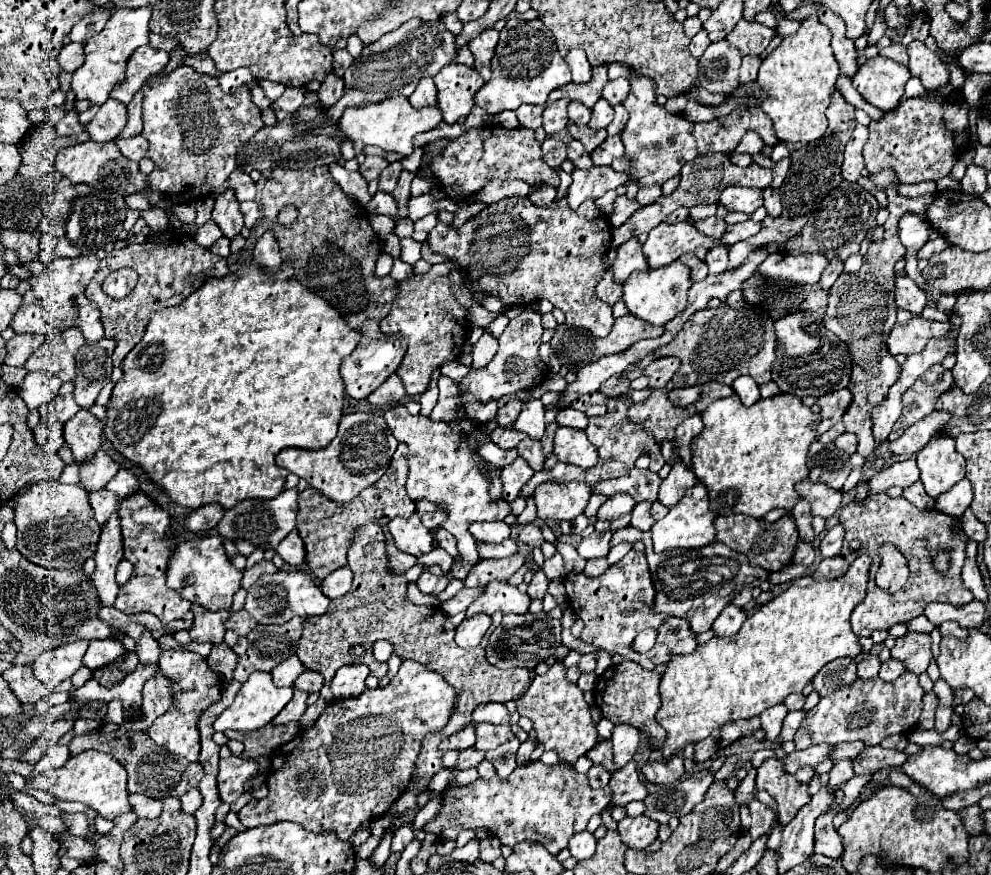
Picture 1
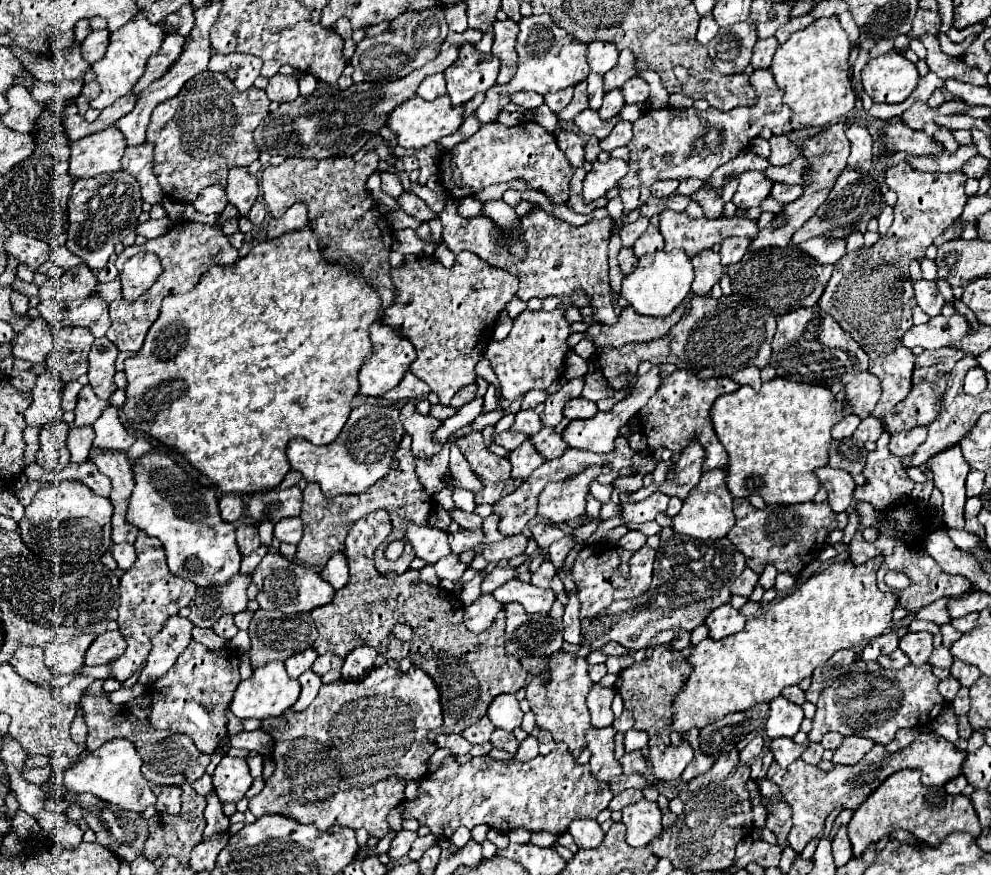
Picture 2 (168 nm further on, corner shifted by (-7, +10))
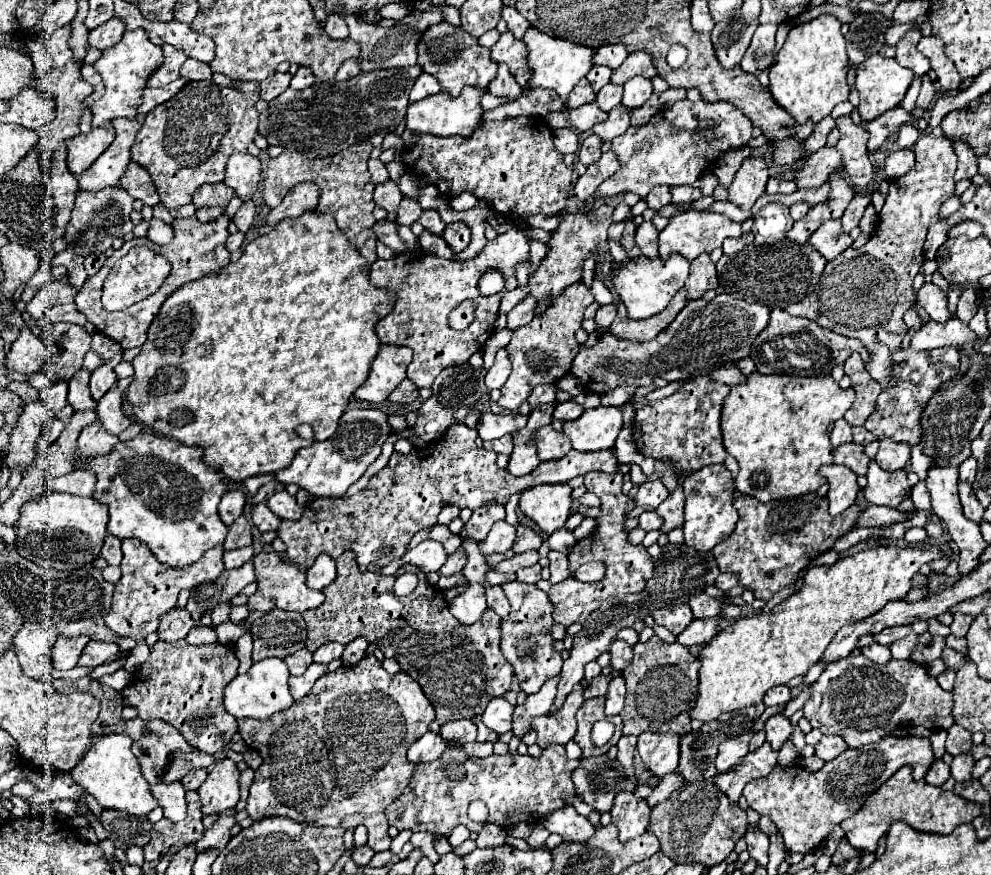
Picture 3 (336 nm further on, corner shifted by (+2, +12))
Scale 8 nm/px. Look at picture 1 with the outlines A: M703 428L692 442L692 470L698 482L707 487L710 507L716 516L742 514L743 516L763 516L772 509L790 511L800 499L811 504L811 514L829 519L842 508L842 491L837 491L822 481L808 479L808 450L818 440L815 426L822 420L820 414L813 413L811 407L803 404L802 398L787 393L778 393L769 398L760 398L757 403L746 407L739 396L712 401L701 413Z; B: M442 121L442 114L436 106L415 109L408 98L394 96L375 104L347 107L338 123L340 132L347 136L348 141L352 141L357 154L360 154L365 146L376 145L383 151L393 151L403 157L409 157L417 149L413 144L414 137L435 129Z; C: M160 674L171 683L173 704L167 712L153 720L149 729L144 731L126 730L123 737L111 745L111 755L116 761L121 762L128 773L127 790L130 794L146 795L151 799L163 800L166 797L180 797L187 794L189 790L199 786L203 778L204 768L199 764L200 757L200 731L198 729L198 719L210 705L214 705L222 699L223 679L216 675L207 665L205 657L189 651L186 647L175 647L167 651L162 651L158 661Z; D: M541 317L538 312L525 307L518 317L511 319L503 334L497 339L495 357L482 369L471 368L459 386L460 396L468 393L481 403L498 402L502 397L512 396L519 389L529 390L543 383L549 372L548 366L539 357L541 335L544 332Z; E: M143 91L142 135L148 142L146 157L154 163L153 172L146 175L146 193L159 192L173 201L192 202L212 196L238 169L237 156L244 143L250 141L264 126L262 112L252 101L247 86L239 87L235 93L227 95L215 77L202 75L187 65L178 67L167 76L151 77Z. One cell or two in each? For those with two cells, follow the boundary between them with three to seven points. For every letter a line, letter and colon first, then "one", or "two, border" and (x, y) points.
A: two, border (807, 479), (804, 478), (794, 486), (795, 491), (802, 498)
B: one
C: two, border (147, 733), (156, 744), (170, 752), (197, 762)
D: one
E: one

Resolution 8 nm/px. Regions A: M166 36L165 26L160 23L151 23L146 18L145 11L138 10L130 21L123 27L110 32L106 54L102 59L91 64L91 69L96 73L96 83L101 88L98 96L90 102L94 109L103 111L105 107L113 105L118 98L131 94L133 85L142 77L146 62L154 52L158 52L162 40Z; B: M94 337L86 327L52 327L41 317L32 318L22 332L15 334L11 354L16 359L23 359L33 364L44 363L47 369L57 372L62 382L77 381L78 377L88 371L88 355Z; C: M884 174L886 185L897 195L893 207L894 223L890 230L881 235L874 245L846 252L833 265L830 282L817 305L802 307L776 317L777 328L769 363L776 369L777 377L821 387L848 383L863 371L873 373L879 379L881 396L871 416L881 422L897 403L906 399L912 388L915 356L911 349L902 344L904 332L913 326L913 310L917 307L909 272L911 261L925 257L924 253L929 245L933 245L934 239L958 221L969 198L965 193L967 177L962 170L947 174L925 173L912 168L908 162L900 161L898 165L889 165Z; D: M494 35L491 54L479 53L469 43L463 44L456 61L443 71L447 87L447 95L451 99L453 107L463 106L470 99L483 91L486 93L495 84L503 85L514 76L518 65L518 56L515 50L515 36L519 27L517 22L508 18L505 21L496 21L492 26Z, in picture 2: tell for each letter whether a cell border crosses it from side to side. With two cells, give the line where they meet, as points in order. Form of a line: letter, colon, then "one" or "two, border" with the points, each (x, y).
A: one
B: two, border (52, 327), (53, 344), (44, 362)
C: two, border (817, 305), (825, 310), (864, 351), (868, 359), (867, 370)
D: two, border (491, 54), (500, 63), (496, 76), (497, 83)

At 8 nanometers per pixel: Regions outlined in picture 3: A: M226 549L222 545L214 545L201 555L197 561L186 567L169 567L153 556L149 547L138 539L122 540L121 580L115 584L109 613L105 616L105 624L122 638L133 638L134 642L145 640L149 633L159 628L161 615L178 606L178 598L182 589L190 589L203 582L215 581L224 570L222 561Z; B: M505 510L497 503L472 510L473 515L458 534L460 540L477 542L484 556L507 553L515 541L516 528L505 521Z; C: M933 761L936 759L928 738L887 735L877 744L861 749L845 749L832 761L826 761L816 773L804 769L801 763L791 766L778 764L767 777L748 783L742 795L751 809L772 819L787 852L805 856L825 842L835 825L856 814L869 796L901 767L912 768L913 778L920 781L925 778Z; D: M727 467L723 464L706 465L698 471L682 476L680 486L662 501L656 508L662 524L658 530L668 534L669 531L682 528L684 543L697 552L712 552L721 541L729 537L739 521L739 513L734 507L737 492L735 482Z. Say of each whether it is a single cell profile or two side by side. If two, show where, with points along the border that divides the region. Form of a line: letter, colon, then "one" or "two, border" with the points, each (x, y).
A: one
B: two, border (504, 520), (498, 520), (478, 544)
C: one
D: two, border (681, 485), (684, 499), (682, 527)

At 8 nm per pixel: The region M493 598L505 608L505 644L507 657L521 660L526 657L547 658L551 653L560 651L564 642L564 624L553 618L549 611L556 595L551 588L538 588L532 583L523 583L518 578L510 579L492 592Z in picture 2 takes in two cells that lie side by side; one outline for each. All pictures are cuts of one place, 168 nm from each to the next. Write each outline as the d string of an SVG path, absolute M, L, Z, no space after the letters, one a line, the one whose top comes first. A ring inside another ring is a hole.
M518 578L503 583L491 595L500 604L512 602L522 604L528 615L549 613L556 600L556 595L551 588L538 588L532 583L523 583Z
M517 602L503 604L505 608L505 644L503 649L507 657L521 660L526 657L547 658L551 653L560 651L564 642L564 624L549 613L528 615L524 606Z

